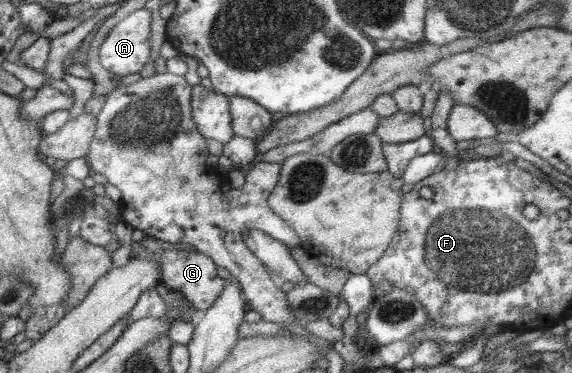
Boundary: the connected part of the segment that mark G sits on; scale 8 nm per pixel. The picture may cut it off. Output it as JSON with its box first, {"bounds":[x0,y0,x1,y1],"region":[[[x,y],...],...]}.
{"bounds":[129,241,225,311],"region":[[[134,241],[131,244],[131,254],[129,257],[134,259],[149,259],[149,261],[155,261],[159,265],[160,270],[160,282],[170,289],[174,289],[183,294],[190,305],[194,309],[201,309],[204,311],[207,307],[210,307],[214,300],[222,293],[222,285],[225,280],[218,276],[216,270],[217,265],[202,252],[196,249],[182,250],[182,249],[160,249],[158,253],[154,254],[140,247],[138,241]]]}

